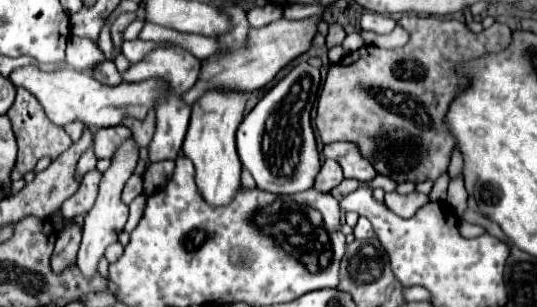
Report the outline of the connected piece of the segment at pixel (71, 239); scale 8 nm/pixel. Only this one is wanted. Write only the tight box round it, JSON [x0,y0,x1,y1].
[50,221,82,273]

